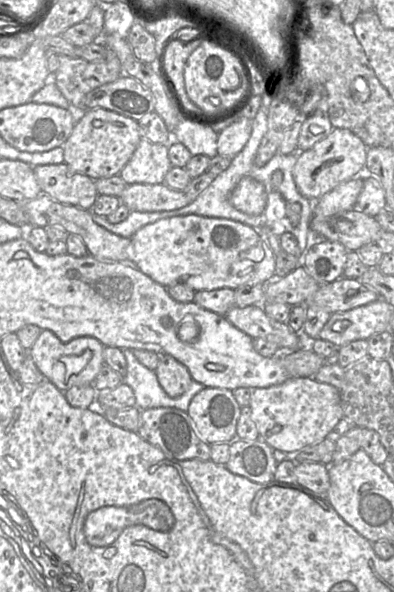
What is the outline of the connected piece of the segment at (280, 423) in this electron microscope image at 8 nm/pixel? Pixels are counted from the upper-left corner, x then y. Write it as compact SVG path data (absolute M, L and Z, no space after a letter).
M290 377L279 385L255 388L249 406L259 439L285 453L320 443L344 417L339 390L313 377Z

